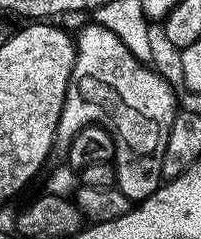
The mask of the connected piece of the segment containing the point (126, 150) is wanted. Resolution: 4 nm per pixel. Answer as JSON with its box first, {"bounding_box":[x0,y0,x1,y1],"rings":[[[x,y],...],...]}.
{"bounding_box":[55,20,177,204],"rings":[[[91,20],[79,27],[74,35],[75,59],[73,70],[69,76],[69,86],[65,92],[65,104],[61,108],[61,120],[57,124],[55,144],[60,151],[66,152],[73,136],[81,132],[86,126],[104,126],[111,133],[111,139],[115,142],[115,181],[119,191],[138,204],[154,192],[164,181],[161,172],[161,160],[165,152],[165,144],[169,136],[169,128],[173,124],[177,113],[175,106],[175,94],[171,86],[146,62],[139,62],[133,54],[118,39],[118,36]]]}

